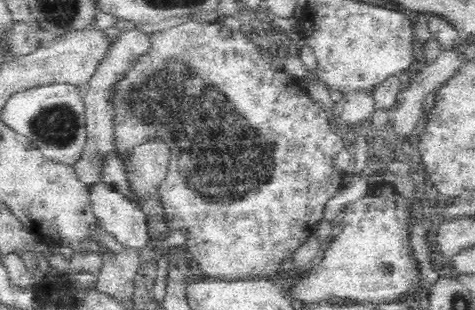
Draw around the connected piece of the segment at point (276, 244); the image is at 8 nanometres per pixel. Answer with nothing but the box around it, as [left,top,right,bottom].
[113,22,345,281]

